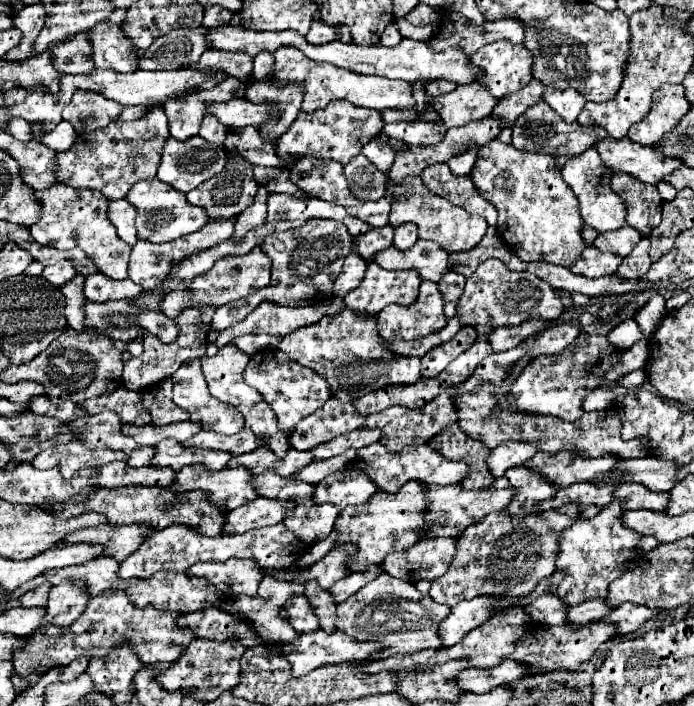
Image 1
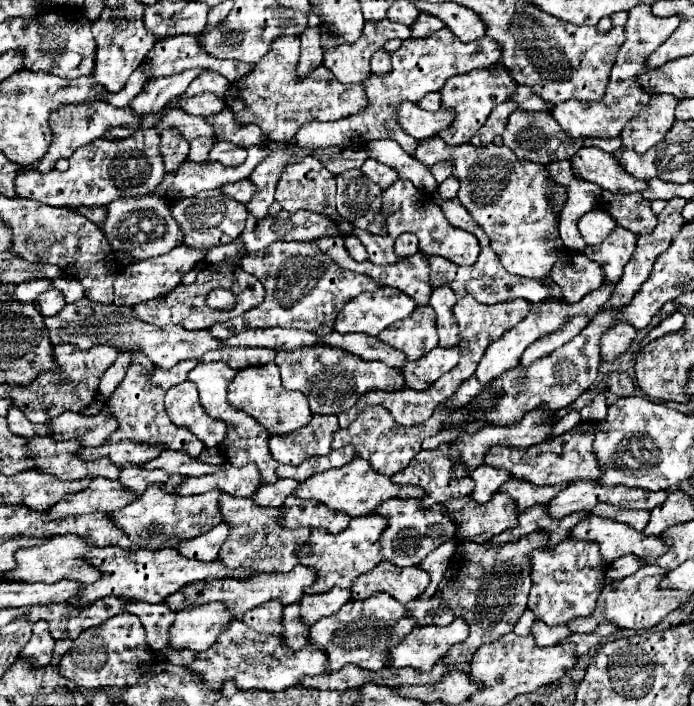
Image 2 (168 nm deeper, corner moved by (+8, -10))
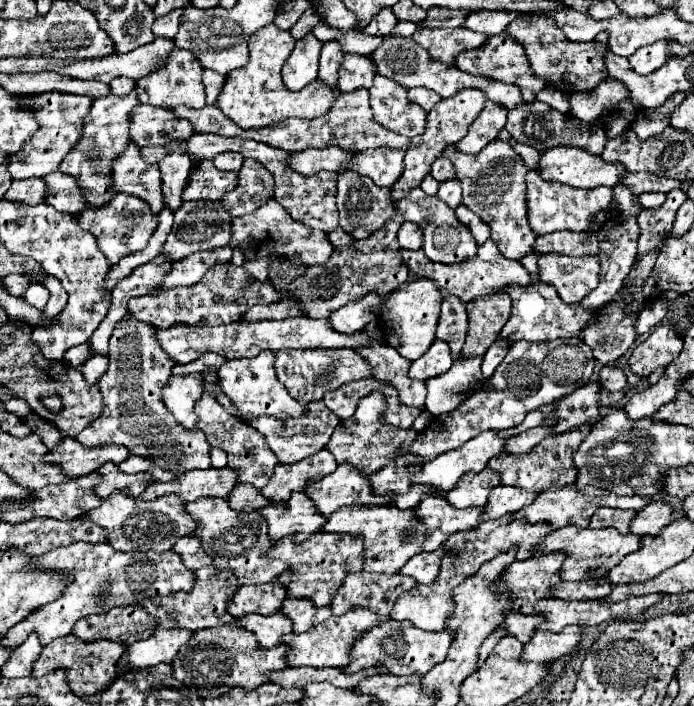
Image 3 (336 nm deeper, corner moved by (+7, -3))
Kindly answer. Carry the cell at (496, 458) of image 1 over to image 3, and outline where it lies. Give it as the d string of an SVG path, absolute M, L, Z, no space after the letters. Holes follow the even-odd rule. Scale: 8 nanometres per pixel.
M487 467L481 473L467 473L465 477L461 477L461 481L445 495L445 499L455 509L483 507L489 499L491 489L497 485L499 485L499 475Z

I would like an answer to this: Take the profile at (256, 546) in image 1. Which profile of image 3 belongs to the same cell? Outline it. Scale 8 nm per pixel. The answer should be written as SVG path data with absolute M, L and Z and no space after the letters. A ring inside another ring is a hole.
M73 543L69 547L53 549L35 559L35 567L39 571L59 571L71 577L71 583L63 589L63 593L31 613L27 619L19 621L13 629L1 635L1 645L7 649L19 647L29 633L37 633L41 645L45 647L53 639L65 637L73 633L73 625L87 615L107 613L109 609L133 605L133 601L141 601L145 597L163 597L177 591L189 591L195 581L195 575L181 565L181 557L173 551L165 553L119 553L113 551L111 545L91 545L91 543Z

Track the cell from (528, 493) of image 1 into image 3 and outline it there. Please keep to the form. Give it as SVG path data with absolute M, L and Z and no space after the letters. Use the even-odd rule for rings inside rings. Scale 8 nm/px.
M427 495L415 507L415 517L425 525L423 551L435 551L445 543L445 537L461 531L473 529L479 523L483 509L453 509L443 497Z

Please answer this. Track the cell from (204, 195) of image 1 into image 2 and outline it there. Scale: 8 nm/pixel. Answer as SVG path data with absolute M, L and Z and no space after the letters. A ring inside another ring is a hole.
M216 188L216 190L200 192L194 198L178 200L172 206L172 216L176 218L176 222L180 224L180 228L184 232L184 244L188 244L192 248L212 248L216 244L232 242L244 230L248 210L244 204L232 200L222 190Z

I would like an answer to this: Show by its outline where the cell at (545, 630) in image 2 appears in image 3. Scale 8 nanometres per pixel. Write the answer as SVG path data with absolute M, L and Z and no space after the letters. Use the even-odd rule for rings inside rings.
M507 611L505 619L499 627L505 629L507 635L517 637L521 643L527 643L529 637L533 637L533 631L537 629L539 623L541 623L541 617L537 617L537 615L521 615L521 613Z

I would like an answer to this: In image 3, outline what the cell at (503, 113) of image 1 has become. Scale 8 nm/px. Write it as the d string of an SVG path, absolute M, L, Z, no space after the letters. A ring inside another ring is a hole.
M485 101L483 111L477 115L477 119L469 125L469 133L455 145L461 153L479 153L487 143L497 139L497 133L505 127L507 111L499 105L493 105L493 101Z

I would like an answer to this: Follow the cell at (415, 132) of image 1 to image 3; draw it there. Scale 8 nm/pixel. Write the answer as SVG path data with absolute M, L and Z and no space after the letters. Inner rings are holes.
M499 139L491 141L477 155L457 153L453 147L445 149L445 155L449 155L457 169L457 179L463 185L465 207L477 213L491 227L491 239L507 259L521 261L521 257L533 251L535 241L535 233L529 229L525 209L525 161L513 151L509 143L503 143Z

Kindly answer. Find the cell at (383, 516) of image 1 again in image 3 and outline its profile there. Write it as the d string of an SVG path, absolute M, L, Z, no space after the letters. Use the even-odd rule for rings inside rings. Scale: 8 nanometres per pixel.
M313 533L303 543L293 543L291 537L285 537L273 545L265 553L269 559L281 559L287 563L287 567L293 571L293 577L289 585L285 587L287 597L295 599L311 599L315 607L325 607L331 603L333 595L341 587L343 579L349 573L361 571L361 539L353 537L333 537L333 533Z

